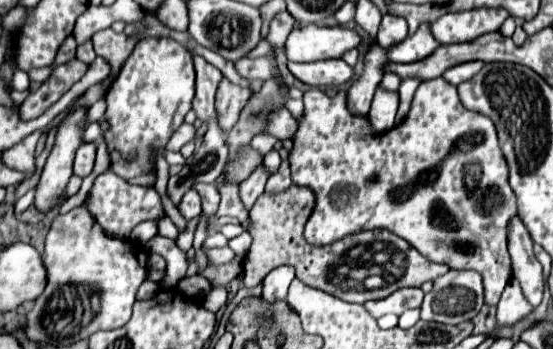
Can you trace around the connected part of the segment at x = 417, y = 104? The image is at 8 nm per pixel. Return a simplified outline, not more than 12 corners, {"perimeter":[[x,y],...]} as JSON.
{"perimeter":[[443,78],[383,136],[311,88],[293,184],[325,246],[389,230],[433,262],[513,274],[491,118]]}

